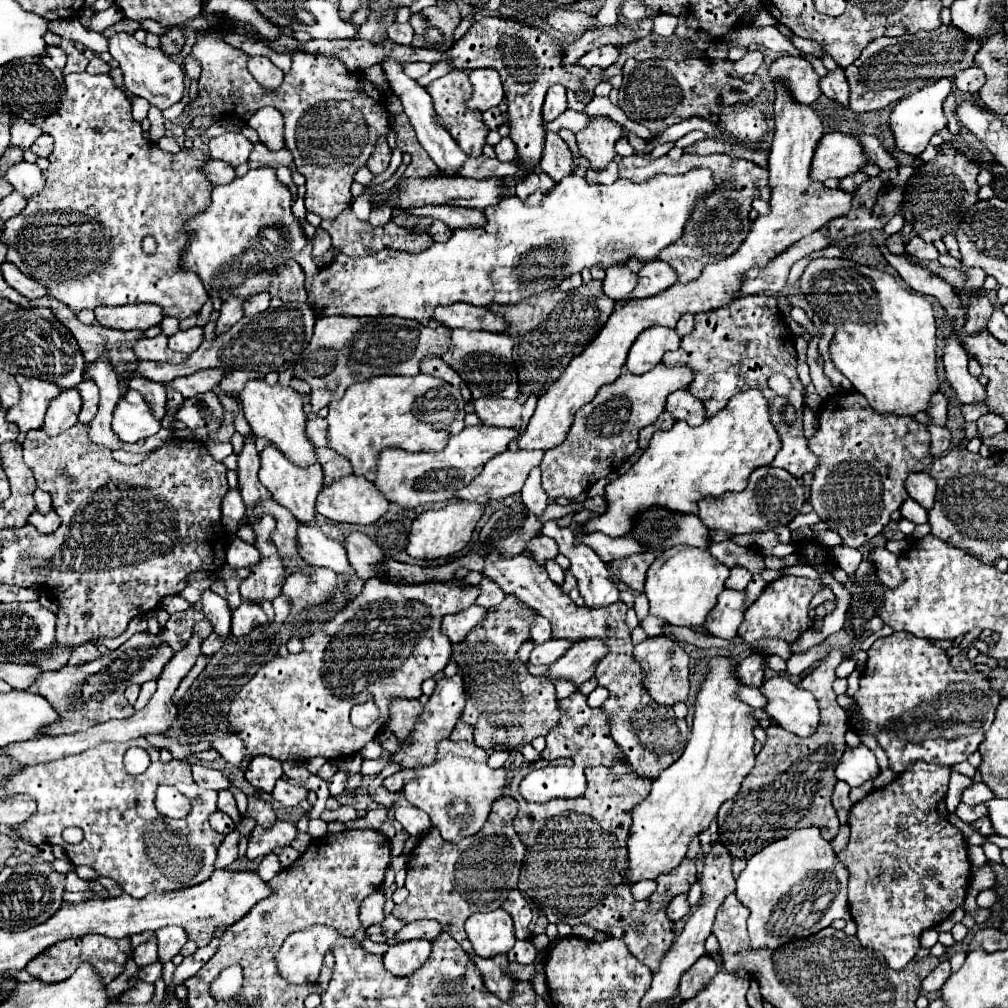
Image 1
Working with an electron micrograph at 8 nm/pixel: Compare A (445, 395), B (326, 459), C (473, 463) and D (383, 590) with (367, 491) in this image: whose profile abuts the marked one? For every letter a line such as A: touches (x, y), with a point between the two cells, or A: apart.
A: touches (363, 476)
B: touches (339, 479)
C: touches (380, 492)
D: apart

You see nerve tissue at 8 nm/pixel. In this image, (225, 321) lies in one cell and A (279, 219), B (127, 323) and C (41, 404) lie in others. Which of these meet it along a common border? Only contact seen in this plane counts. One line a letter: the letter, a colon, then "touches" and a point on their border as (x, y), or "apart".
A: touches (233, 297)
B: apart
C: apart

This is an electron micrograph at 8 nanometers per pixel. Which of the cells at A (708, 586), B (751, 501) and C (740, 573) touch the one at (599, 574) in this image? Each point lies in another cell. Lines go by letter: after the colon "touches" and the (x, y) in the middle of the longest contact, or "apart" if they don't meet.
A: apart
B: apart
C: apart

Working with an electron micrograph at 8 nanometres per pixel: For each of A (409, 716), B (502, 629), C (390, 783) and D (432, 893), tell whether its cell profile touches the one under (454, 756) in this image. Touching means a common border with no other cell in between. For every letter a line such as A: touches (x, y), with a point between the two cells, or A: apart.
A: apart
B: touches (481, 747)
C: touches (409, 778)
D: touches (467, 835)

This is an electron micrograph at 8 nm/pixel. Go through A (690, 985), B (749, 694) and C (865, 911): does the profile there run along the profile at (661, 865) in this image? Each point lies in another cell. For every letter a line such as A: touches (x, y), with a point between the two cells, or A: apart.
A: apart
B: touches (742, 700)
C: apart

